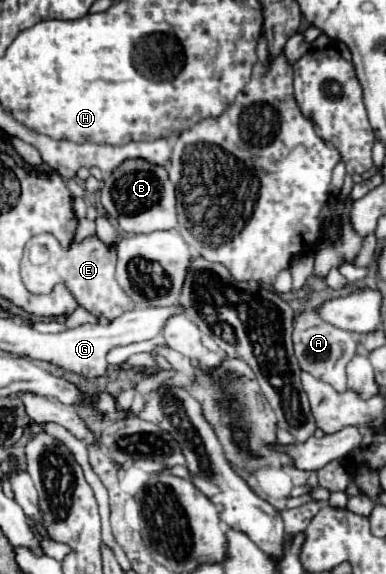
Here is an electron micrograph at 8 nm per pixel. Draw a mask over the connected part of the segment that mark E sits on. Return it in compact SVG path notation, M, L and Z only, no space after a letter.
M39 234L25 246L21 260L21 278L31 294L49 294L57 282L65 282L77 302L93 316L113 320L127 310L133 310L131 298L119 288L115 280L115 246L105 246L97 238L87 238L81 244L73 242L67 250L51 234Z

